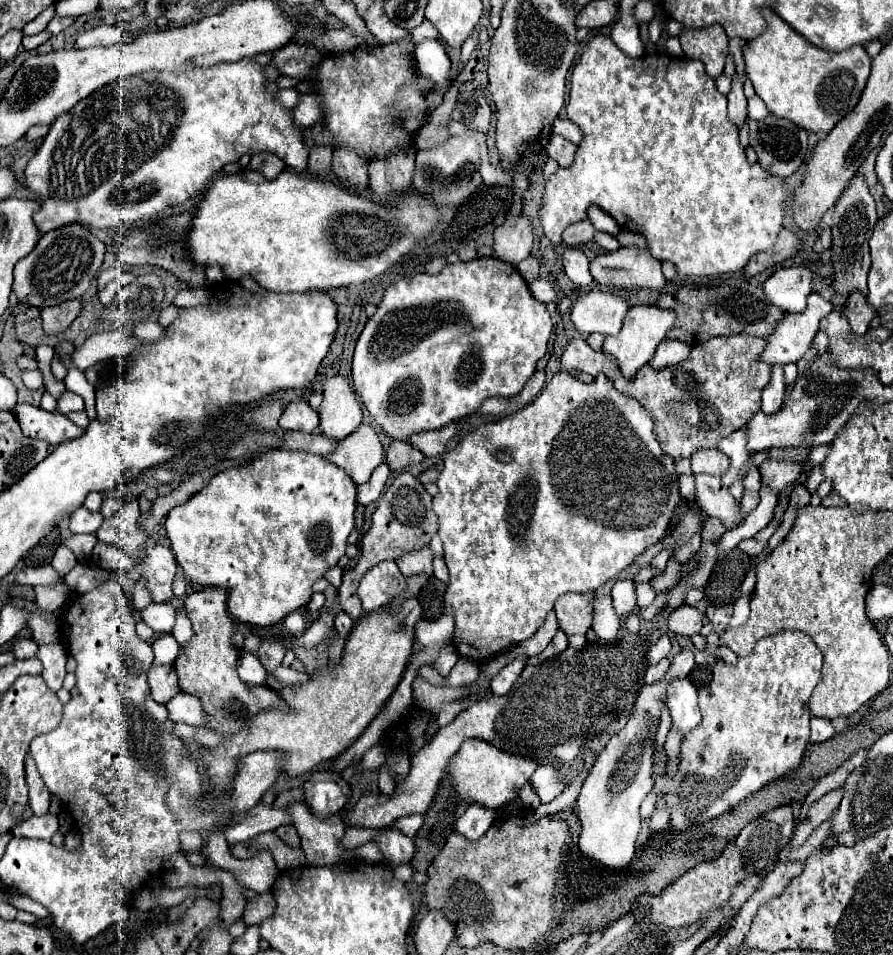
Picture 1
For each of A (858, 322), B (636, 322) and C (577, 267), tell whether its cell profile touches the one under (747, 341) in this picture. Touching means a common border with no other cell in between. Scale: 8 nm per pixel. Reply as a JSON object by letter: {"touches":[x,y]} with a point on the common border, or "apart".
{"A":"apart","B":{"touches":[639,369]},"C":"apart"}

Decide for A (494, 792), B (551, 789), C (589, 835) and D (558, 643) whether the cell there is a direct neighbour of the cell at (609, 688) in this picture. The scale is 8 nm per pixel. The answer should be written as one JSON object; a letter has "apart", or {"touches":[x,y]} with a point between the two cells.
{"A":{"touches":[495,746]},"B":{"touches":[548,763]},"C":{"touches":[638,692]},"D":{"touches":[548,658]}}

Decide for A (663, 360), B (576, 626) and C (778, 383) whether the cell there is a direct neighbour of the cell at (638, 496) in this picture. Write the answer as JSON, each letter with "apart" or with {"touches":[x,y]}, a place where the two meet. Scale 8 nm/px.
{"A":"apart","B":{"touches":[568,592]},"C":"apart"}

